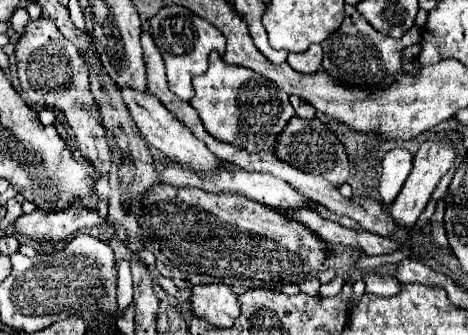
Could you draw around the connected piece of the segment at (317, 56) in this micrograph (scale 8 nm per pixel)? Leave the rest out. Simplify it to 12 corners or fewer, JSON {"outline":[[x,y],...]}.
{"outline":[[312,44],[306,52],[288,54],[288,64],[302,74],[320,68],[322,48]]}

